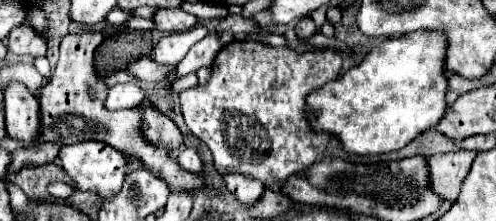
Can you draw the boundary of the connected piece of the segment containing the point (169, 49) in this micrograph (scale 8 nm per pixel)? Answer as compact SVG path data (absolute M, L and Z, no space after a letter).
M196 26L196 28L192 28L188 32L182 32L182 34L166 34L154 46L154 60L158 64L174 66L186 56L190 46L200 42L206 34L208 34L208 30L204 26Z

